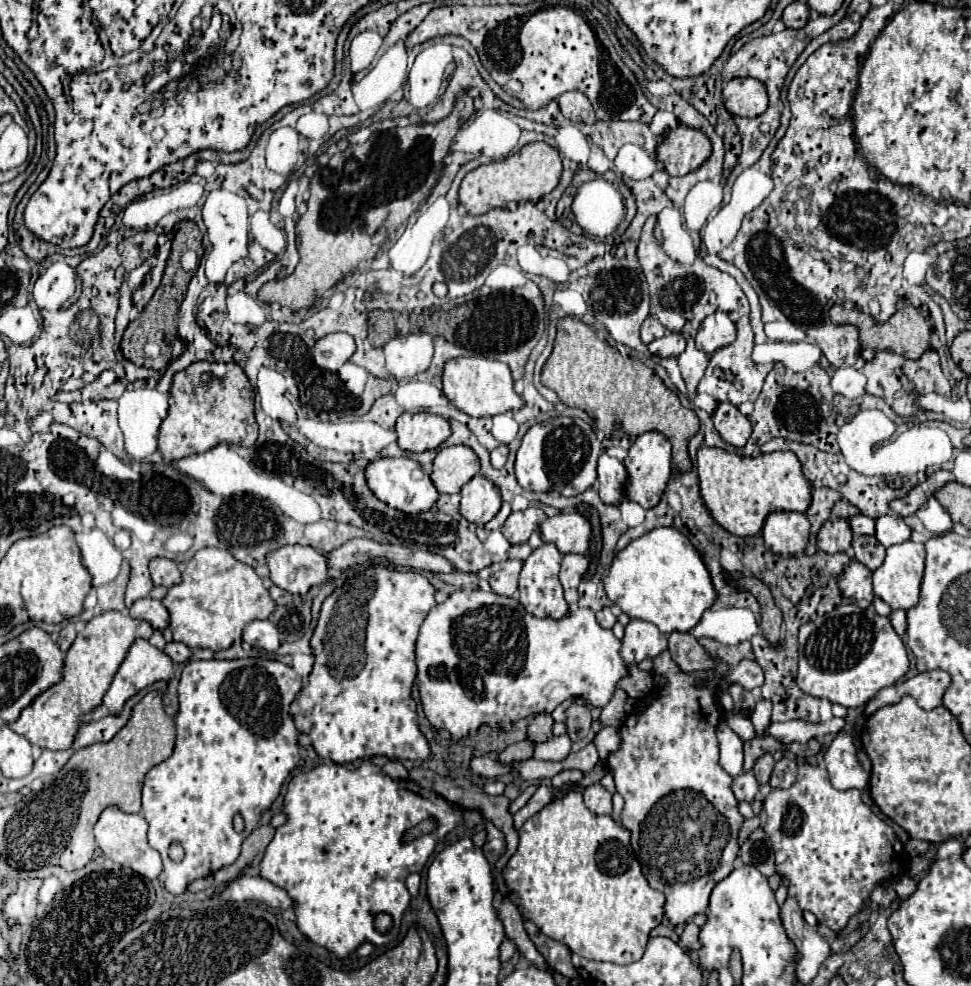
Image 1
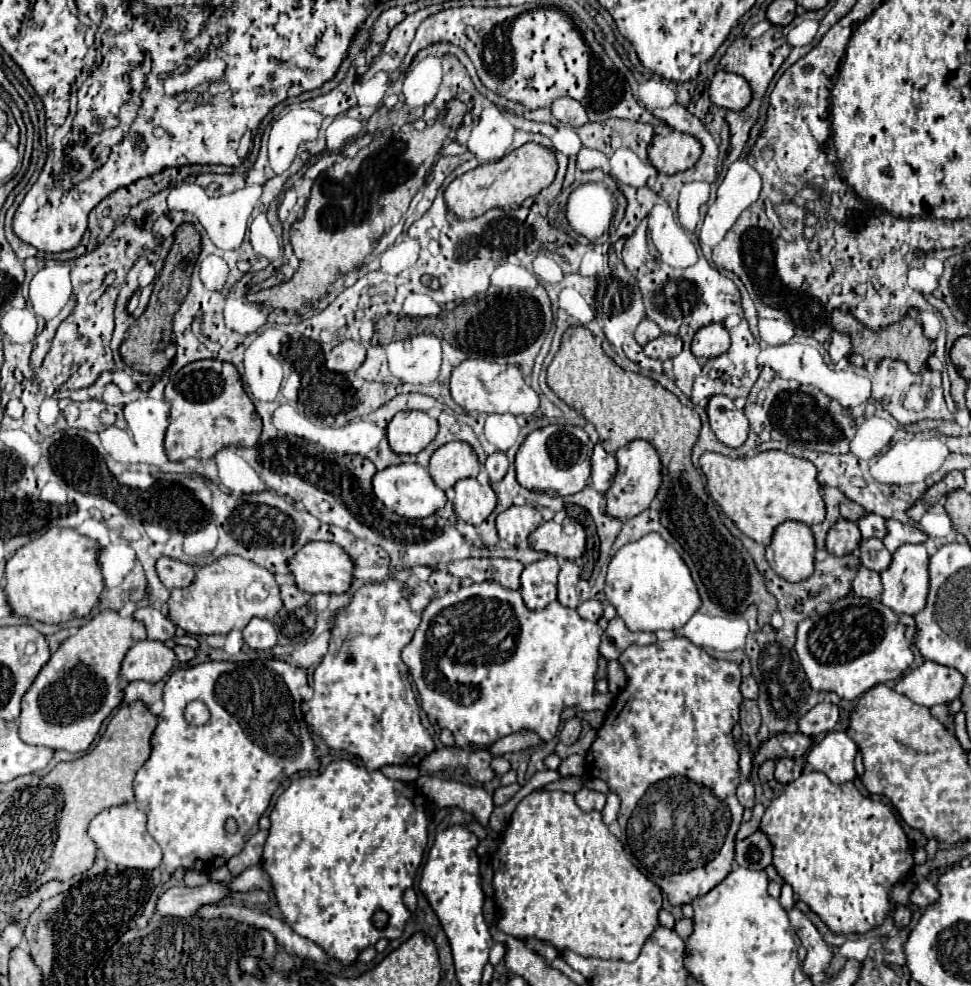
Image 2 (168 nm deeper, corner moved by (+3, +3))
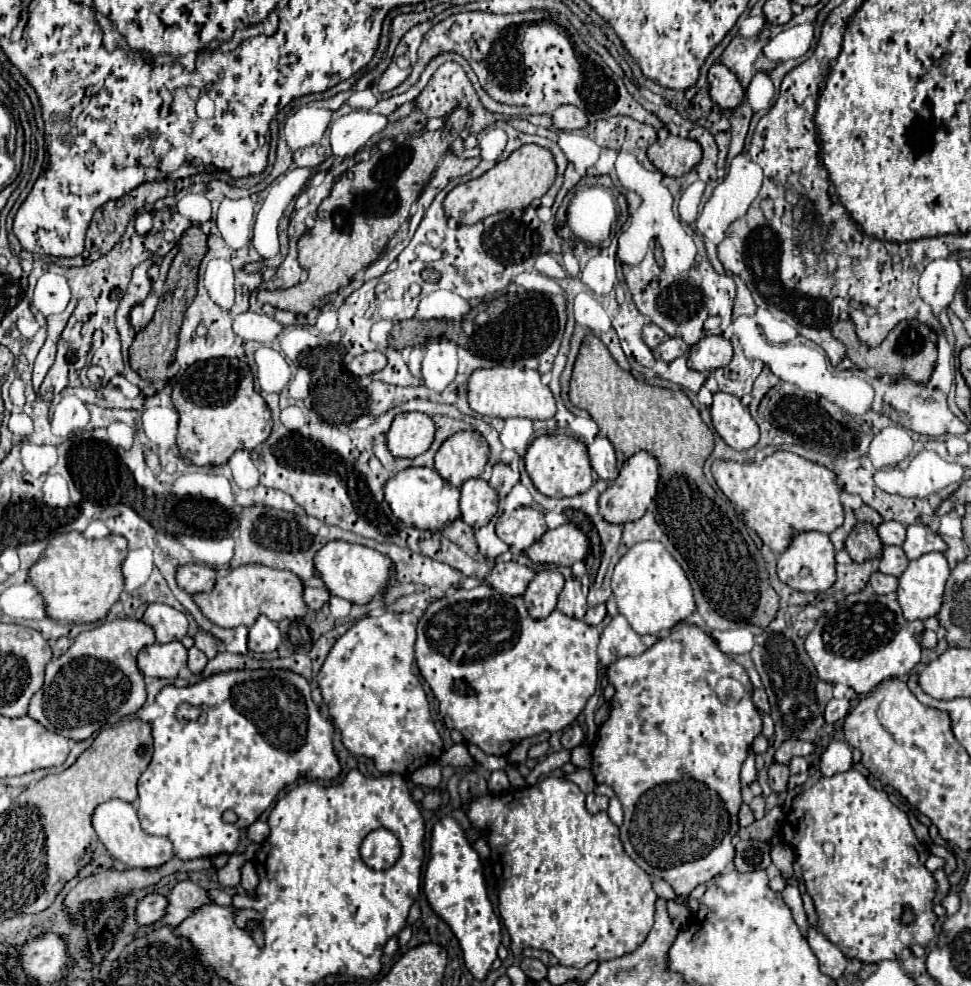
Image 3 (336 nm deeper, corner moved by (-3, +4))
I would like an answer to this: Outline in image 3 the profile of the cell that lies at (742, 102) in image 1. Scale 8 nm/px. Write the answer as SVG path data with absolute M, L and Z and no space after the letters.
M714 64L710 68L708 88L710 88L710 98L720 108L734 110L744 98L744 88L740 86L738 78L724 64Z

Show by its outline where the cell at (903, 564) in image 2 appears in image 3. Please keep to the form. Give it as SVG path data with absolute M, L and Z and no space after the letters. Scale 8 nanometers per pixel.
M928 552L908 564L906 572L898 578L898 590L896 590L906 620L926 620L940 612L942 592L948 576L950 576L950 568L942 552Z

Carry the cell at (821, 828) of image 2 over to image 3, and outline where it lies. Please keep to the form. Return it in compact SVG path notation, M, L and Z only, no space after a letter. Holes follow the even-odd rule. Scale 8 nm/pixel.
M854 768L830 778L822 776L812 788L800 794L792 802L792 812L784 820L782 838L798 852L806 890L816 904L816 930L824 934L832 944L836 944L846 958L856 958L866 964L896 960L904 948L912 948L914 944L926 948L934 938L936 914L932 912L932 898L936 894L936 878L924 866L930 852L916 838L906 812L896 808L888 800L886 792L874 790L868 780ZM906 908L914 910L914 928L906 928L902 924L902 914Z

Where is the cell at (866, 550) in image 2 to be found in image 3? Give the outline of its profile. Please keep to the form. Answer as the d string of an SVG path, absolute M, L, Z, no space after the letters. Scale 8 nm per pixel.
M884 546L882 556L880 556L880 572L892 574L892 576L902 576L902 572L908 568L908 558L902 552L900 546Z

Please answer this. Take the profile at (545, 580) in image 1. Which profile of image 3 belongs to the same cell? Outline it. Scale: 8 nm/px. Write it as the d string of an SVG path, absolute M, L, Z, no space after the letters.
M544 570L536 574L536 578L528 584L524 594L526 608L534 620L542 620L550 616L556 608L558 594L564 588L564 576L558 570Z

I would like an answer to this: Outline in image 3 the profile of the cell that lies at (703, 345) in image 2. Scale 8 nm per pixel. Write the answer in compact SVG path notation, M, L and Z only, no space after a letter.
M706 336L698 344L690 348L688 366L698 372L712 372L730 364L732 360L732 344L722 336Z

